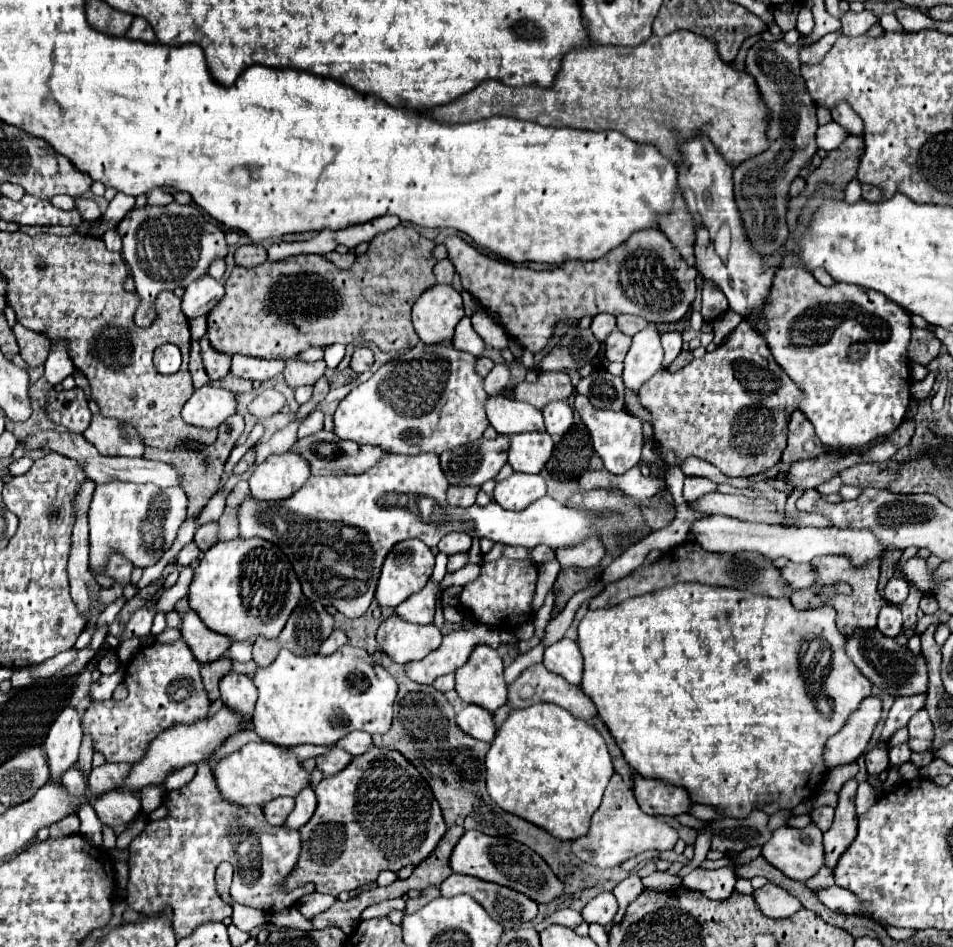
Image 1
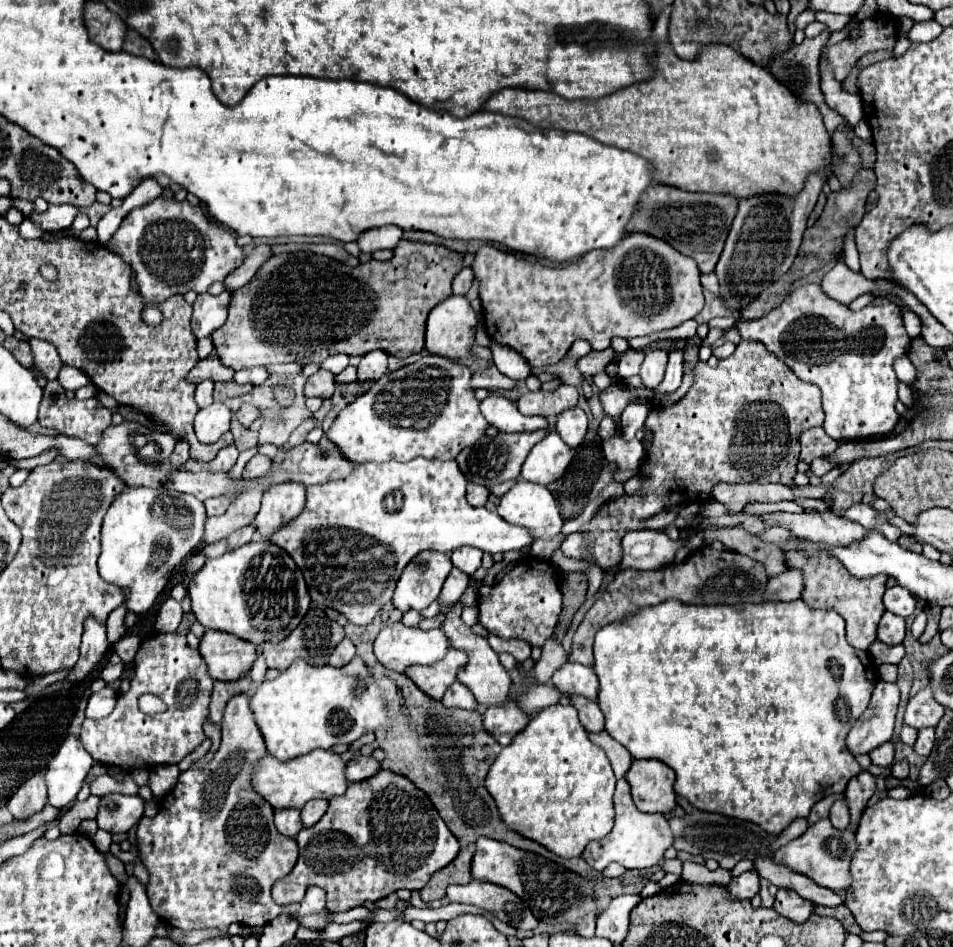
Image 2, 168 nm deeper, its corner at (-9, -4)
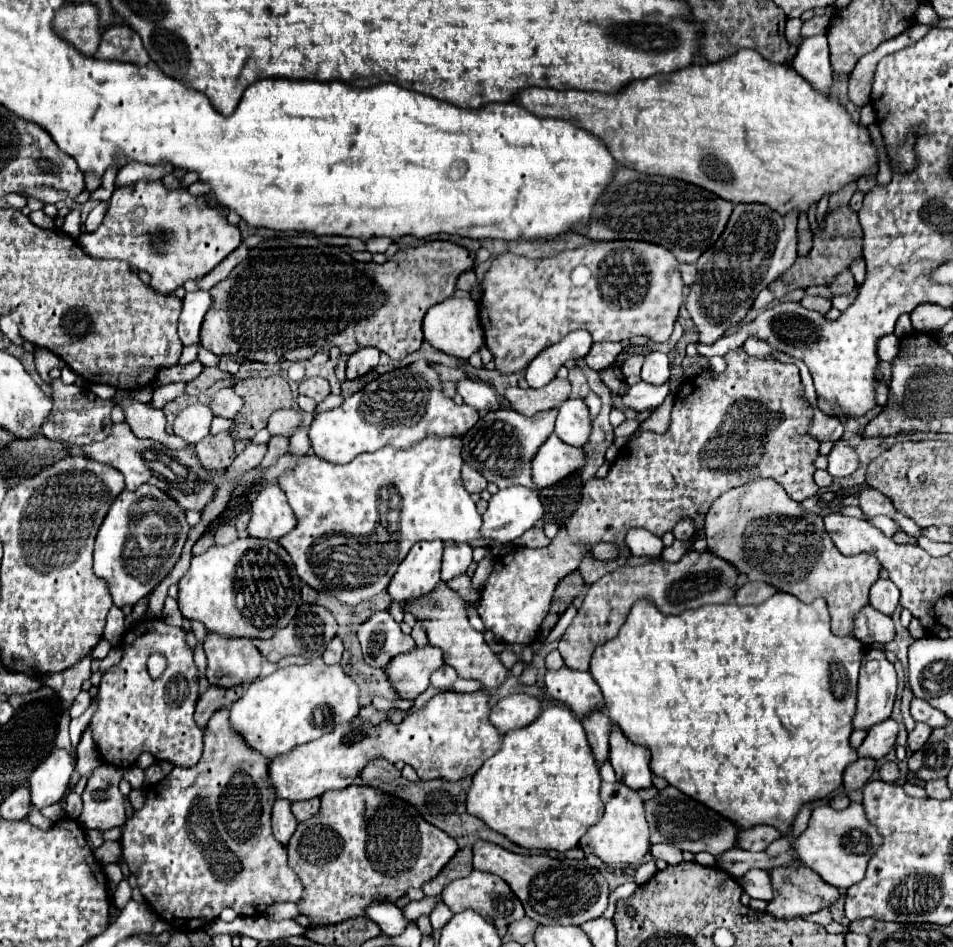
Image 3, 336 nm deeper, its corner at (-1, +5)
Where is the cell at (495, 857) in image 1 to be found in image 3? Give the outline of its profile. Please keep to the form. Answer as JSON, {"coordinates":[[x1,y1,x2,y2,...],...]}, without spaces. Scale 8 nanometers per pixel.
{"coordinates":[[478,840,474,846,474,868,500,876,522,900,526,916,538,924,580,926,586,920,600,918,608,906,608,882,596,868,590,868,586,860,556,860,544,854,522,856]]}

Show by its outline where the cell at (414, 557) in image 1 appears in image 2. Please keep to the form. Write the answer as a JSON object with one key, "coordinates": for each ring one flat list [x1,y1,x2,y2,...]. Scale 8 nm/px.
{"coordinates":[[422,551,418,553,402,571,392,603,400,611,426,609,438,595,452,569,452,561,448,555,438,551]]}

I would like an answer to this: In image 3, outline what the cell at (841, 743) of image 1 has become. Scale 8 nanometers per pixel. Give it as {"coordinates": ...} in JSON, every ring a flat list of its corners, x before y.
{"coordinates":[[868,648,862,656,858,680,858,706,854,728,872,728,890,718,896,698,896,670,882,648]]}

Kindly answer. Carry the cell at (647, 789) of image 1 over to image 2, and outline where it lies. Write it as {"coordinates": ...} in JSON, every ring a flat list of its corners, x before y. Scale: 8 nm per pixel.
{"coordinates":[[632,761,626,779,632,787,632,797,644,813,670,813,678,807,674,793,674,771,662,761]]}

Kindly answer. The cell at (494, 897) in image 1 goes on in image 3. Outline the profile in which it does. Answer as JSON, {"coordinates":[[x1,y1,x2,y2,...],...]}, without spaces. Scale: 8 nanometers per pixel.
{"coordinates":[[474,870,470,876,454,880,450,886,446,886,446,890,442,892,442,900,454,914,464,912,464,910,474,910,474,912,482,914,484,920,496,928,510,926,512,922,524,918,522,902,516,898,516,894,510,890,510,886,506,882,502,882,498,876,486,874,480,870]]}

